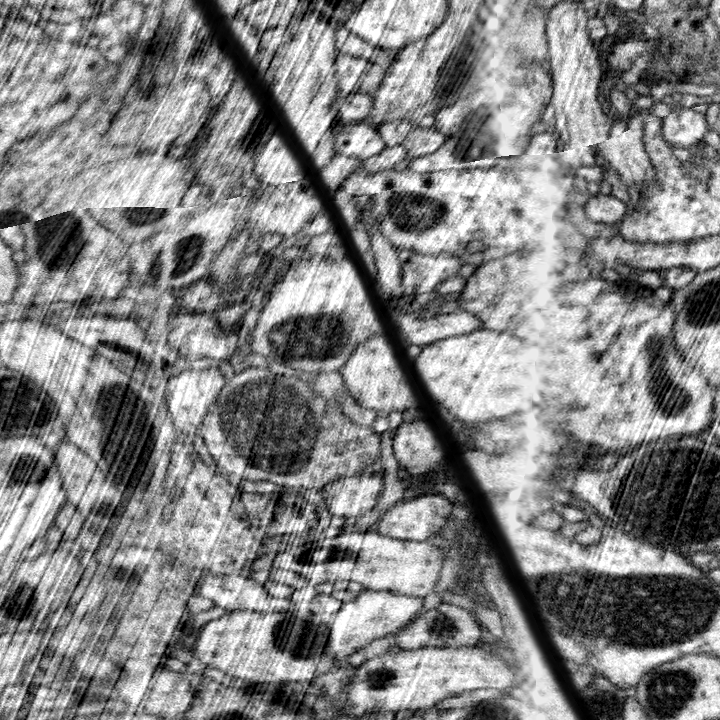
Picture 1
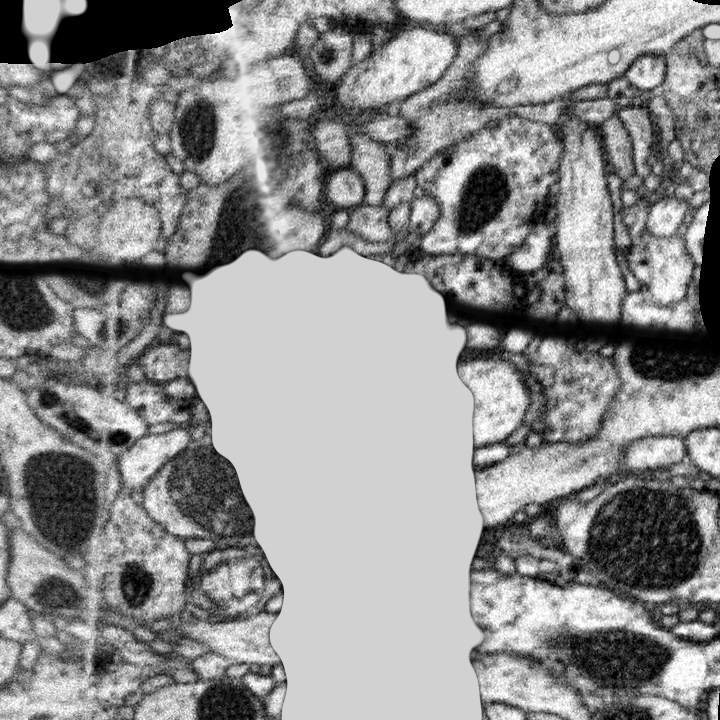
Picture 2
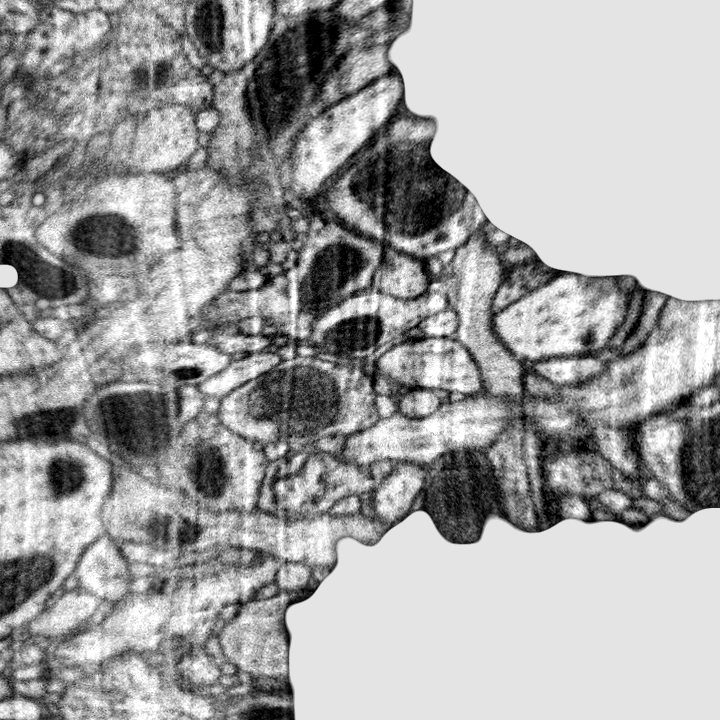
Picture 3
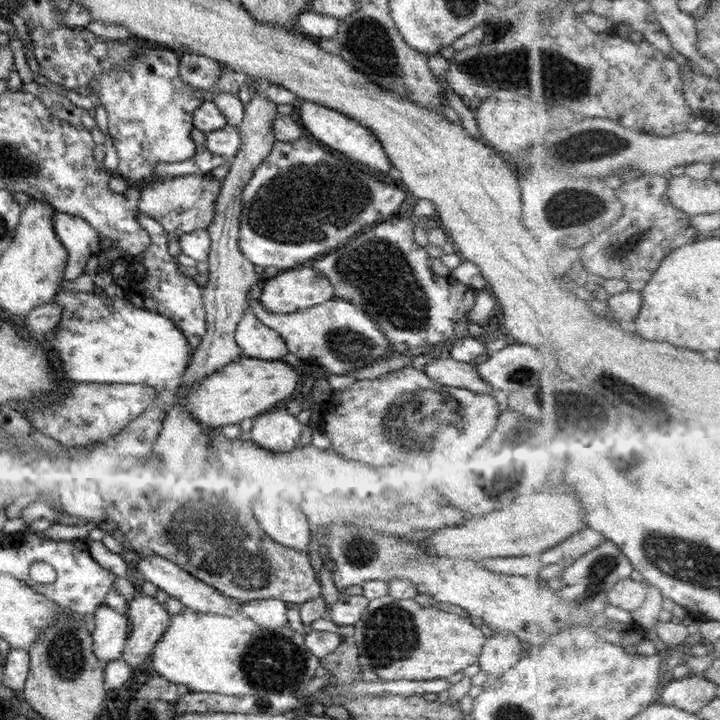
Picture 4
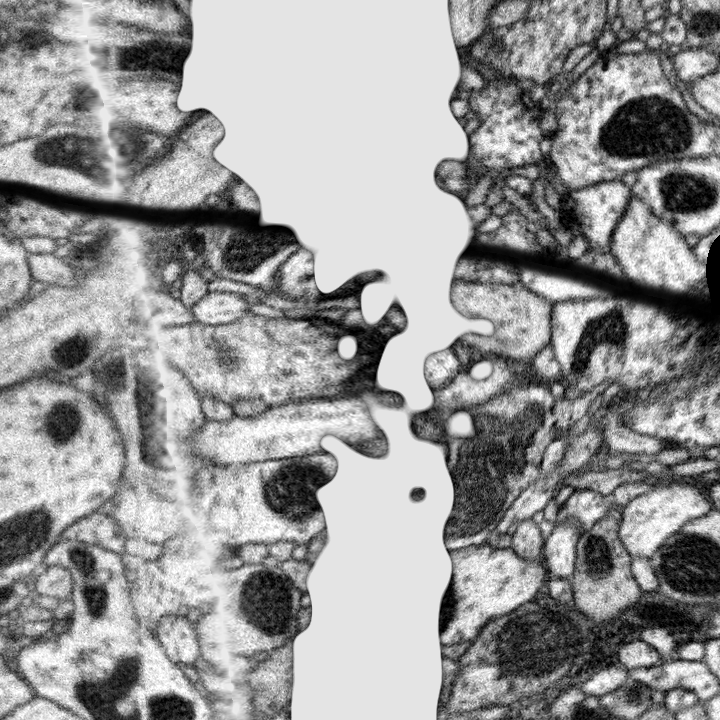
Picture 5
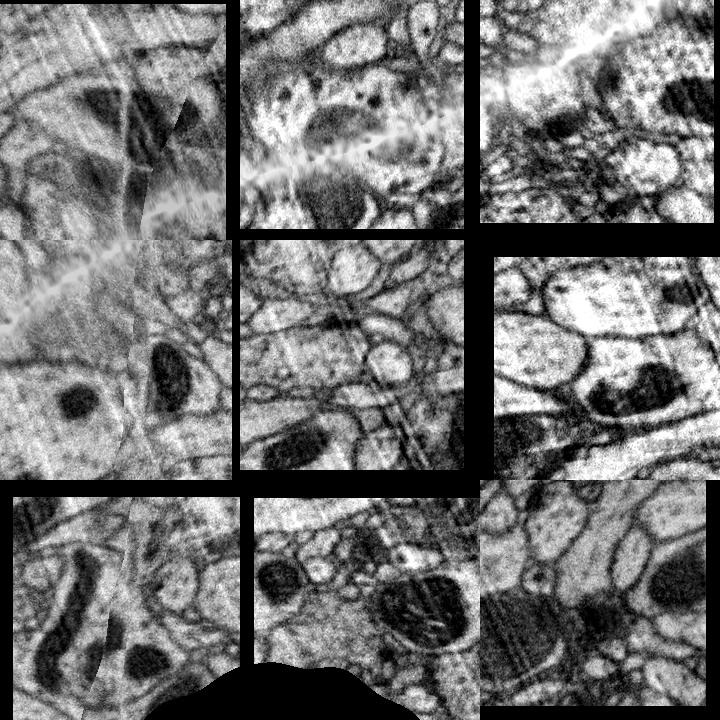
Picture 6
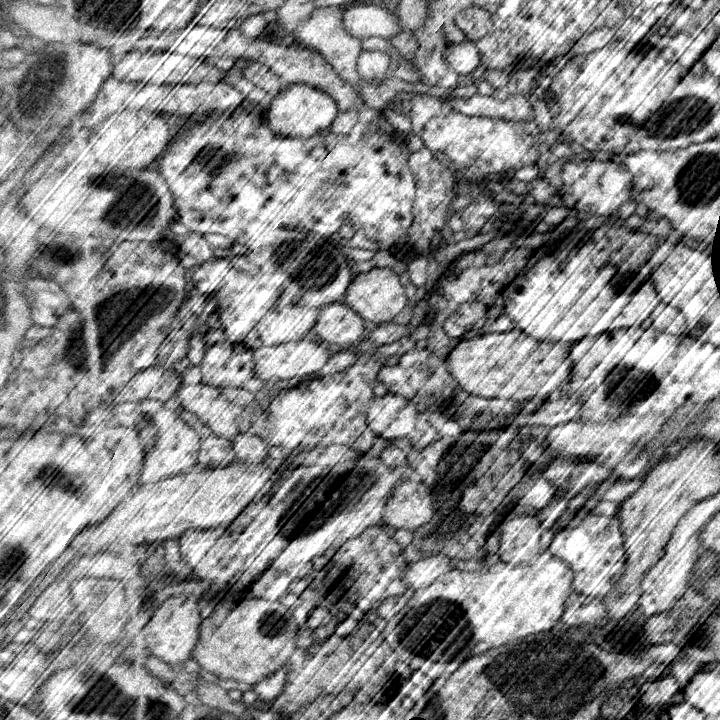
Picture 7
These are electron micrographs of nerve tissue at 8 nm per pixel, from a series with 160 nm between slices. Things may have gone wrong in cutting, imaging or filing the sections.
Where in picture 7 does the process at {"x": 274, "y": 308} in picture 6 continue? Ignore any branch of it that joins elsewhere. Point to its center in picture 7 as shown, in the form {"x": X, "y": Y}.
{"x": 304, "y": 358}

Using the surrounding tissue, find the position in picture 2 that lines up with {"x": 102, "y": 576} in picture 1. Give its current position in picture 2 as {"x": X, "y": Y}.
{"x": 43, "y": 654}

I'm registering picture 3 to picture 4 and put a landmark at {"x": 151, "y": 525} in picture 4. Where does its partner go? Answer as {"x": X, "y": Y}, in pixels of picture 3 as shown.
{"x": 543, "y": 507}

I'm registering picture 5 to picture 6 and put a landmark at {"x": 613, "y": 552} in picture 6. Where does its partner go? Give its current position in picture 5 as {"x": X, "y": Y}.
{"x": 626, "y": 550}

